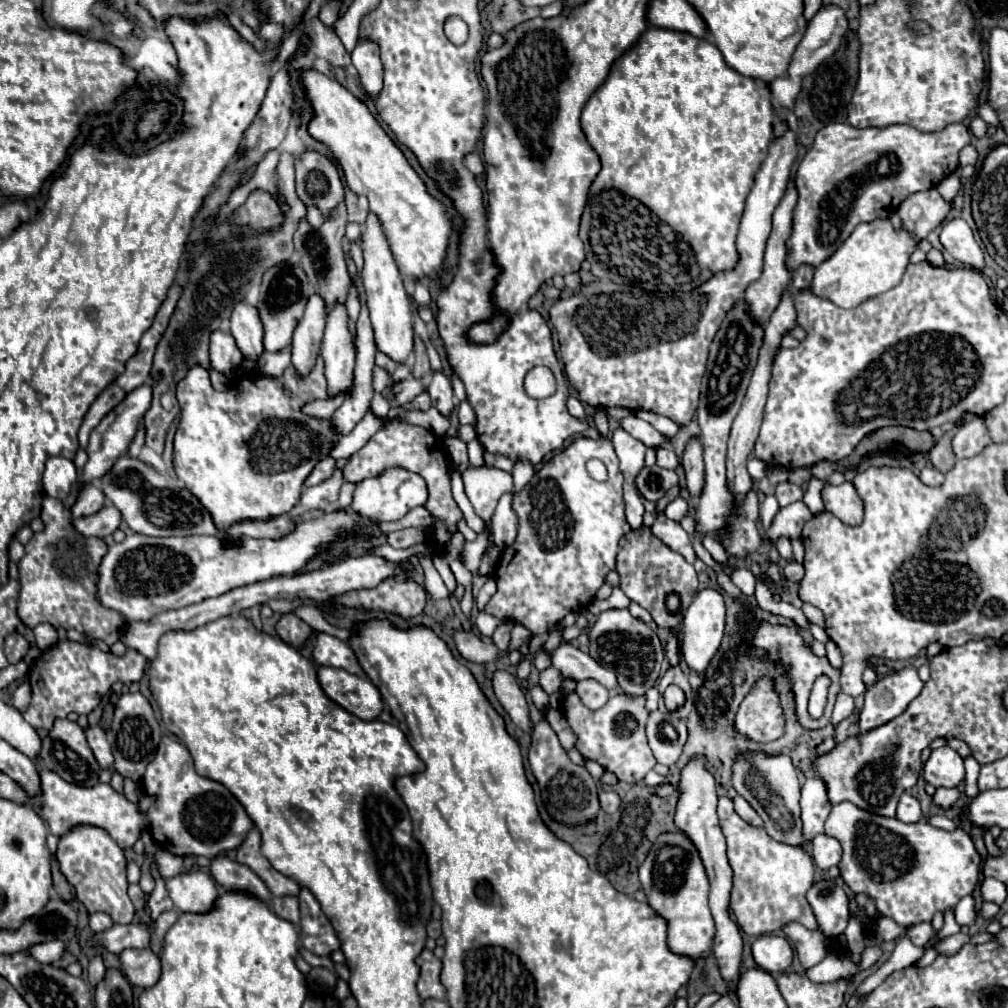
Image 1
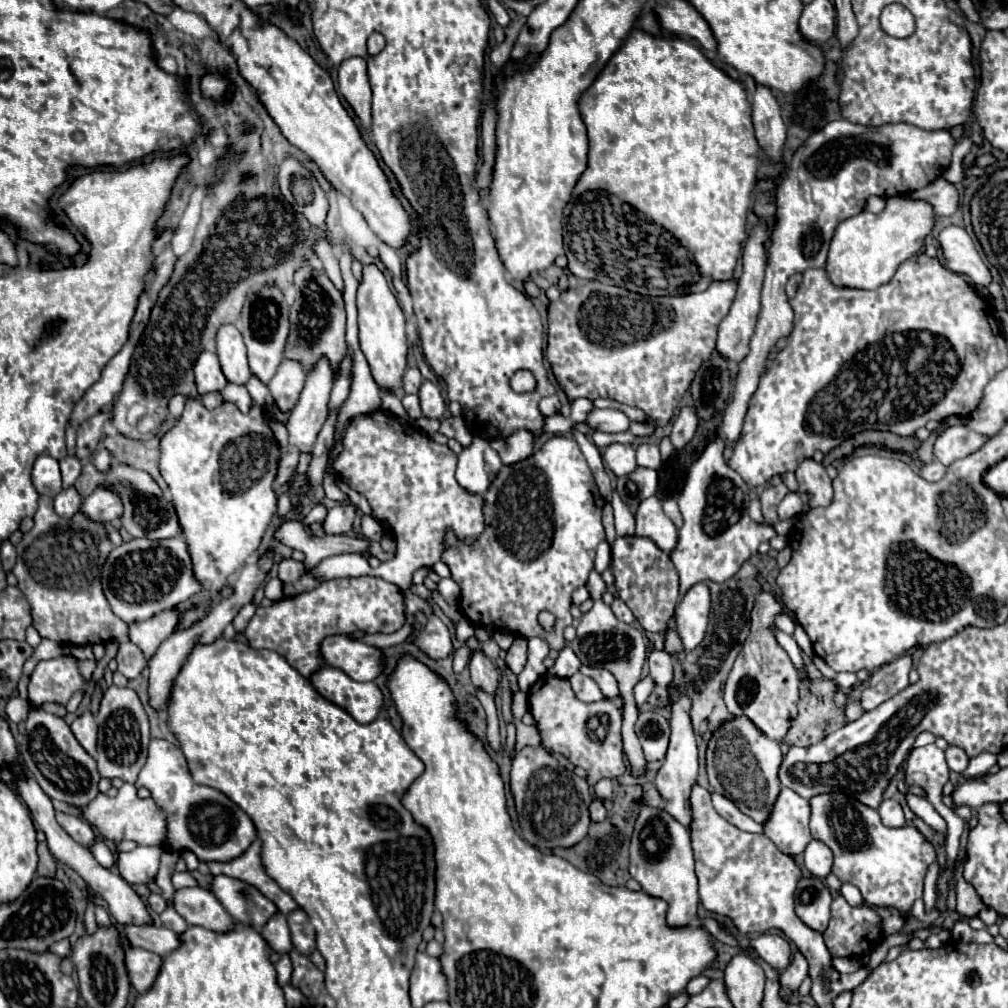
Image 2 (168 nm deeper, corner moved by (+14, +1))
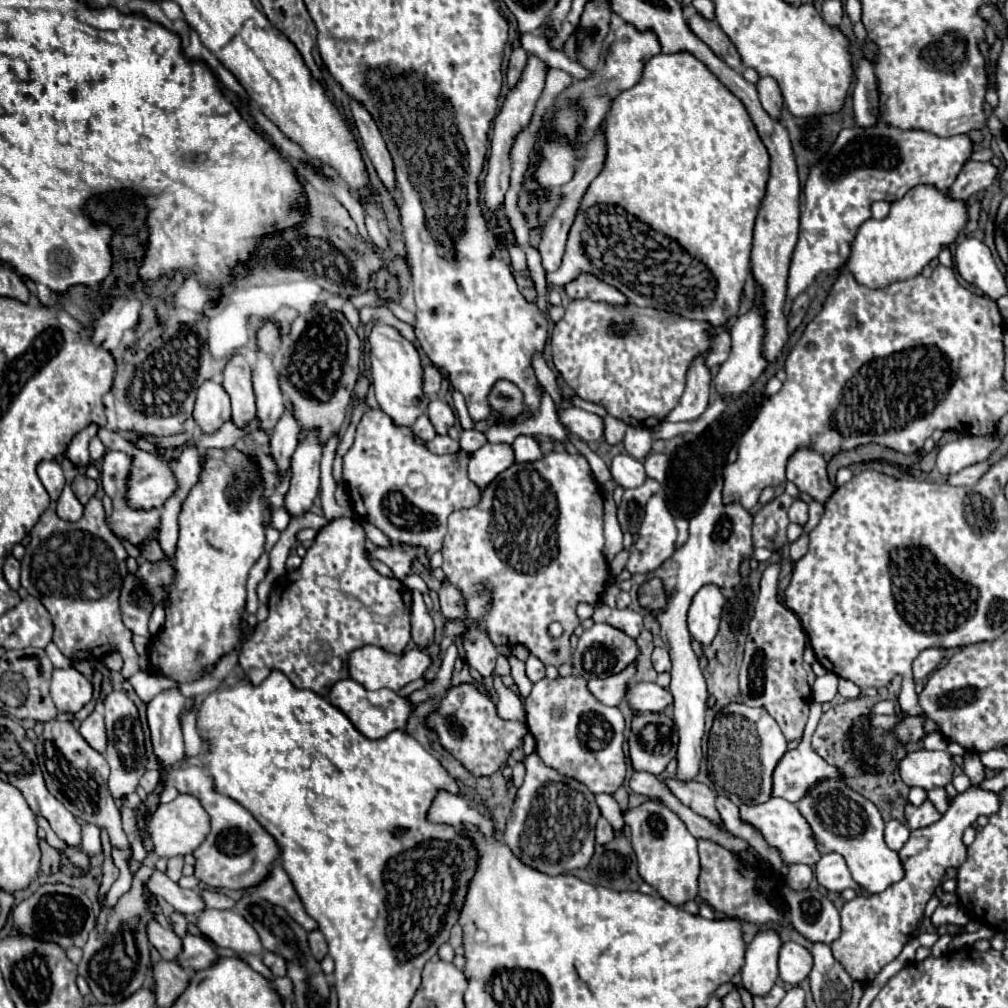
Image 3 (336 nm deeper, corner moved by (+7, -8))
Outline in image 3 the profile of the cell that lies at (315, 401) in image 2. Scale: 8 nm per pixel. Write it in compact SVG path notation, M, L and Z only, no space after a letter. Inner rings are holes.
M311 429L299 439L299 445L291 459L291 489L285 497L285 507L293 515L309 511L313 499L319 493L319 461L321 461L321 441L319 429Z

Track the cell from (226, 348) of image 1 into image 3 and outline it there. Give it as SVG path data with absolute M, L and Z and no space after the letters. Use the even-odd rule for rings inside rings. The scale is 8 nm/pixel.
M207 379L197 389L193 417L203 433L215 433L229 419L229 395L219 381Z

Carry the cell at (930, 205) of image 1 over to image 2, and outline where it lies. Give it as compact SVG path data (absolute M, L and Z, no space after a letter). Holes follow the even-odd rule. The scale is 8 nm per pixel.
M938 176L938 180L930 182L918 192L912 192L910 196L930 202L934 206L936 216L950 216L958 210L958 190L944 176Z

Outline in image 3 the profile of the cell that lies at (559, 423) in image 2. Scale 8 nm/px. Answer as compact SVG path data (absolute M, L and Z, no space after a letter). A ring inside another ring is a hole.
M519 435L513 441L511 447L513 447L513 453L515 453L515 461L517 463L531 463L531 461L537 461L537 459L543 457L541 447L539 447L539 441L533 435Z

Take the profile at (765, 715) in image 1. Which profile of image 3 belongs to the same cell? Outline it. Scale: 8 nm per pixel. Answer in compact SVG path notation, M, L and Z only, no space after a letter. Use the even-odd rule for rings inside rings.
M771 565L765 569L761 579L761 593L749 623L745 659L739 671L739 701L749 707L765 709L781 727L785 739L797 741L803 737L811 705L811 689L803 667L803 647L807 635L799 617L777 601L777 575L779 565Z

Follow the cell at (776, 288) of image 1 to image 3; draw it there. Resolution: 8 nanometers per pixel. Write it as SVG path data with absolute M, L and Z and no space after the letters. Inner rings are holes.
M757 301L753 305L753 309L749 309L745 315L739 315L737 321L731 327L731 339L733 339L733 347L731 347L731 355L729 359L719 367L713 383L717 387L717 391L721 395L731 395L731 397L739 397L741 393L745 393L751 383L763 373L763 369L767 367L767 359L763 355L763 339L765 339L765 307L761 301Z

